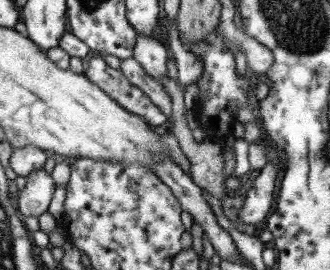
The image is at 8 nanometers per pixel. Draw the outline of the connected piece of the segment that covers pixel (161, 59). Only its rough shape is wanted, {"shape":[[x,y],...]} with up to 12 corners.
{"shape":[[137,34],[133,56],[153,78],[168,76],[164,42]]}

